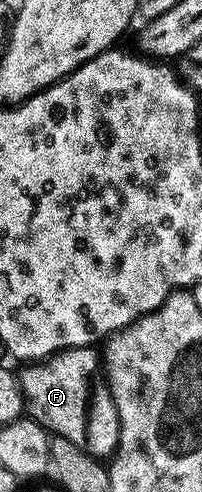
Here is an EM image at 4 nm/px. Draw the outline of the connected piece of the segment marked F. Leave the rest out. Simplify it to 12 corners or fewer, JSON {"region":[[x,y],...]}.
{"region":[[76,346],[18,371],[26,413],[107,456],[119,441],[110,391],[87,426],[94,349]]}

